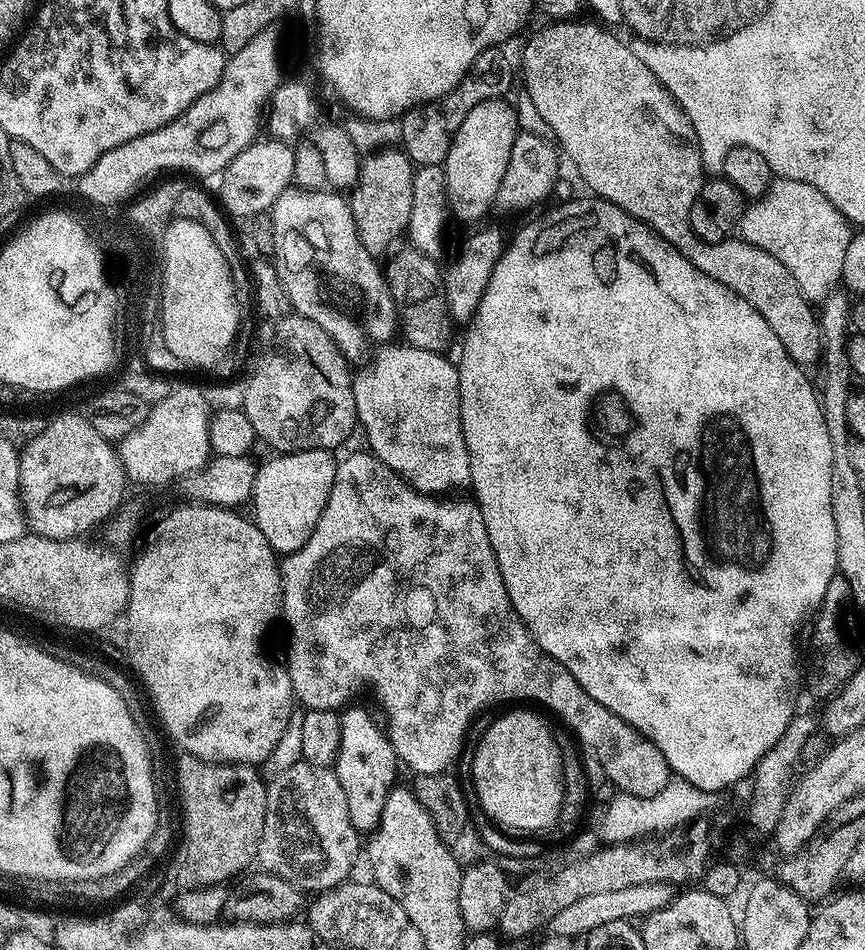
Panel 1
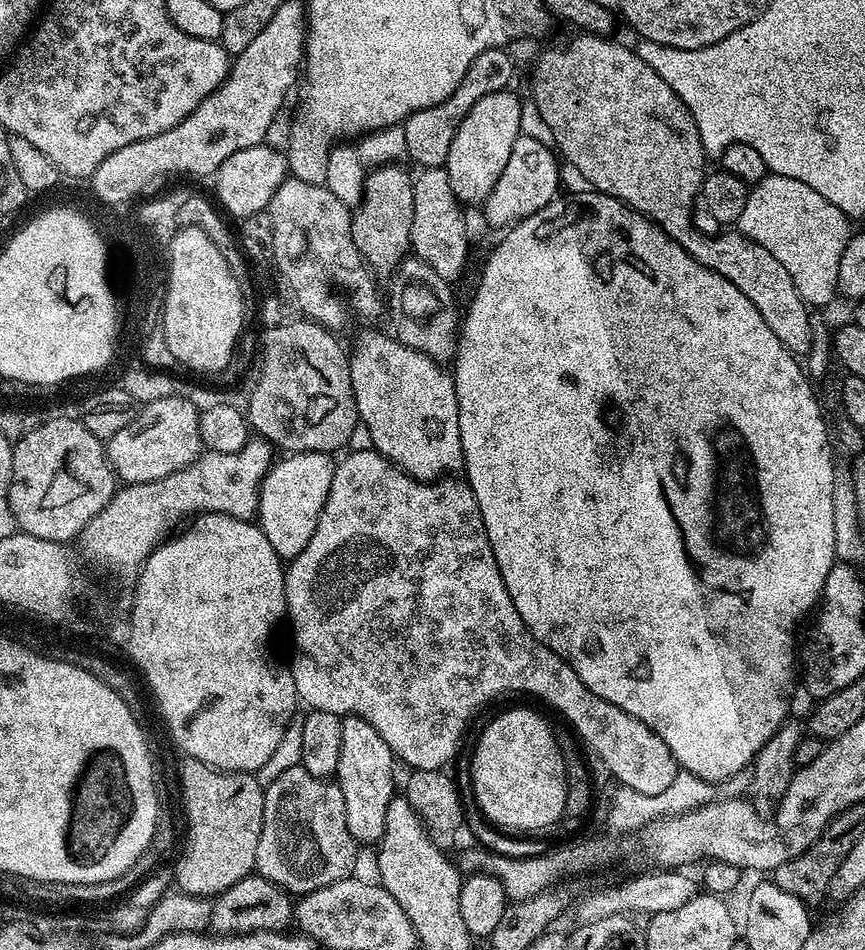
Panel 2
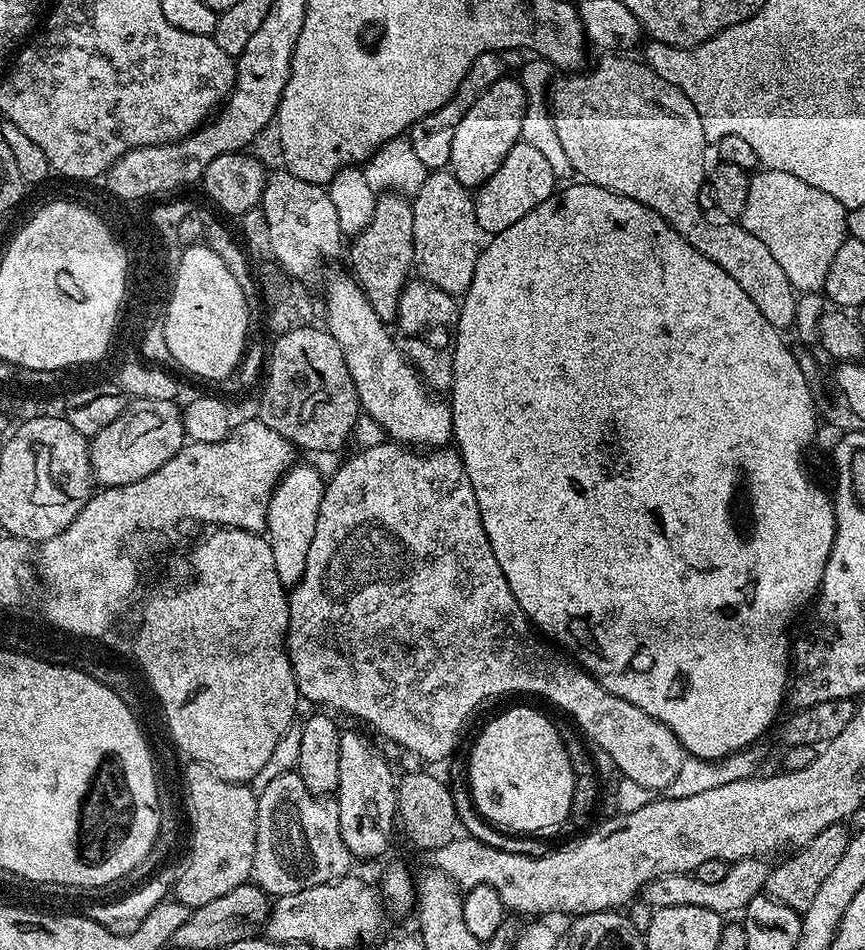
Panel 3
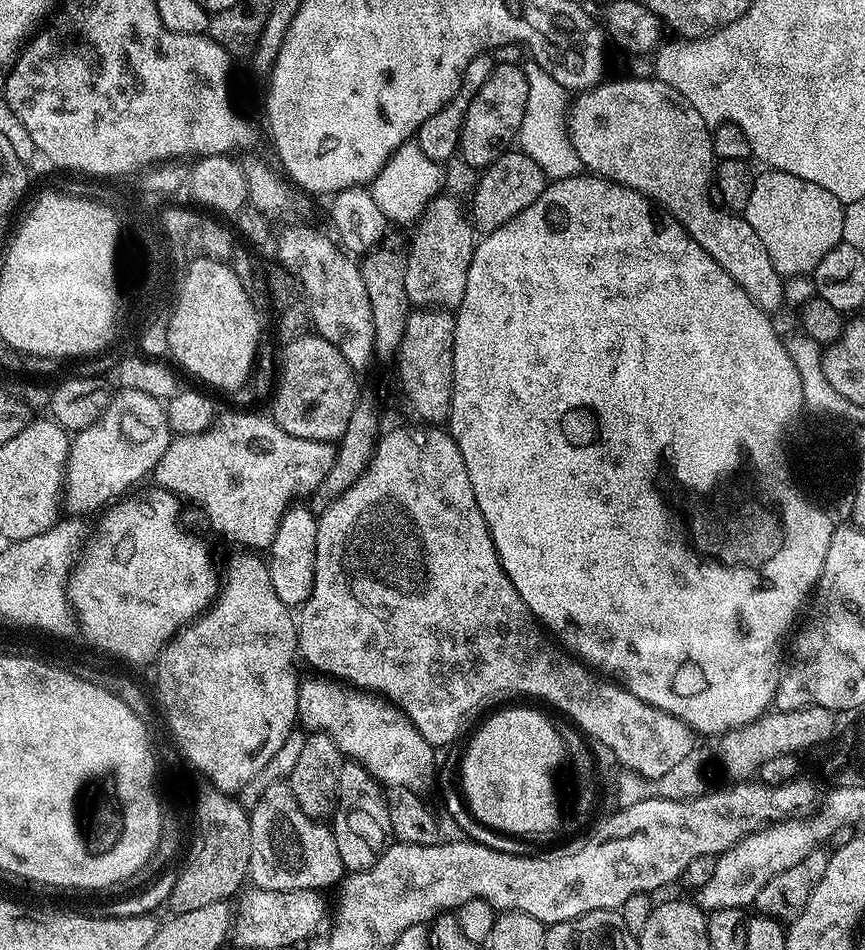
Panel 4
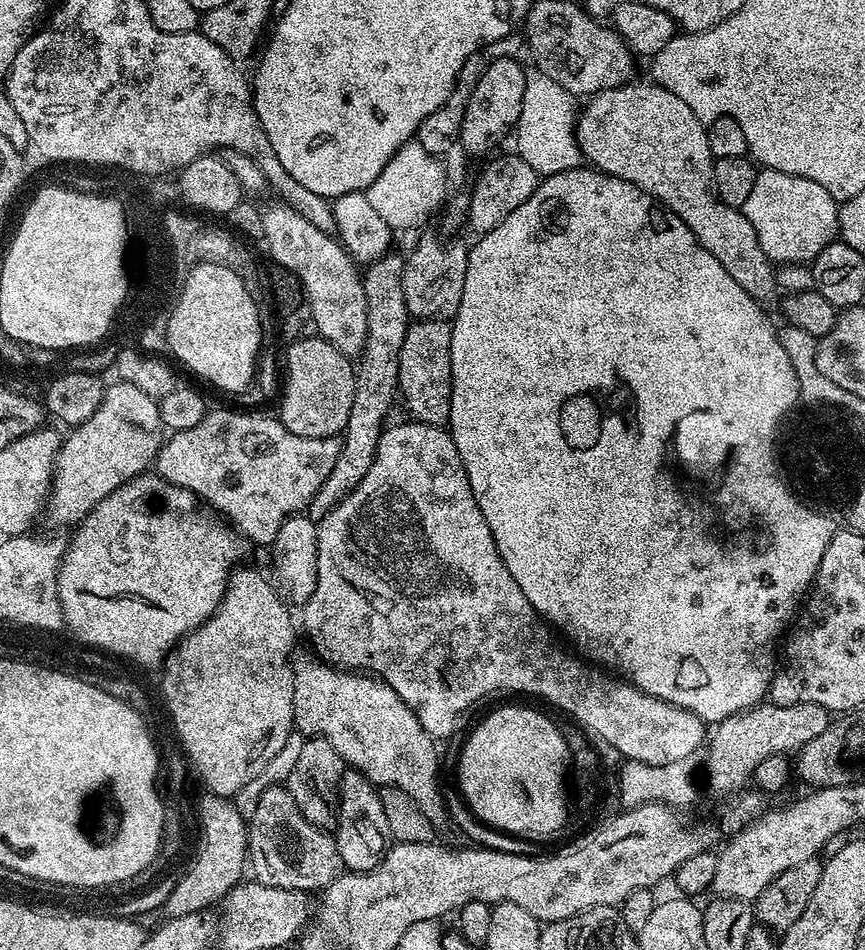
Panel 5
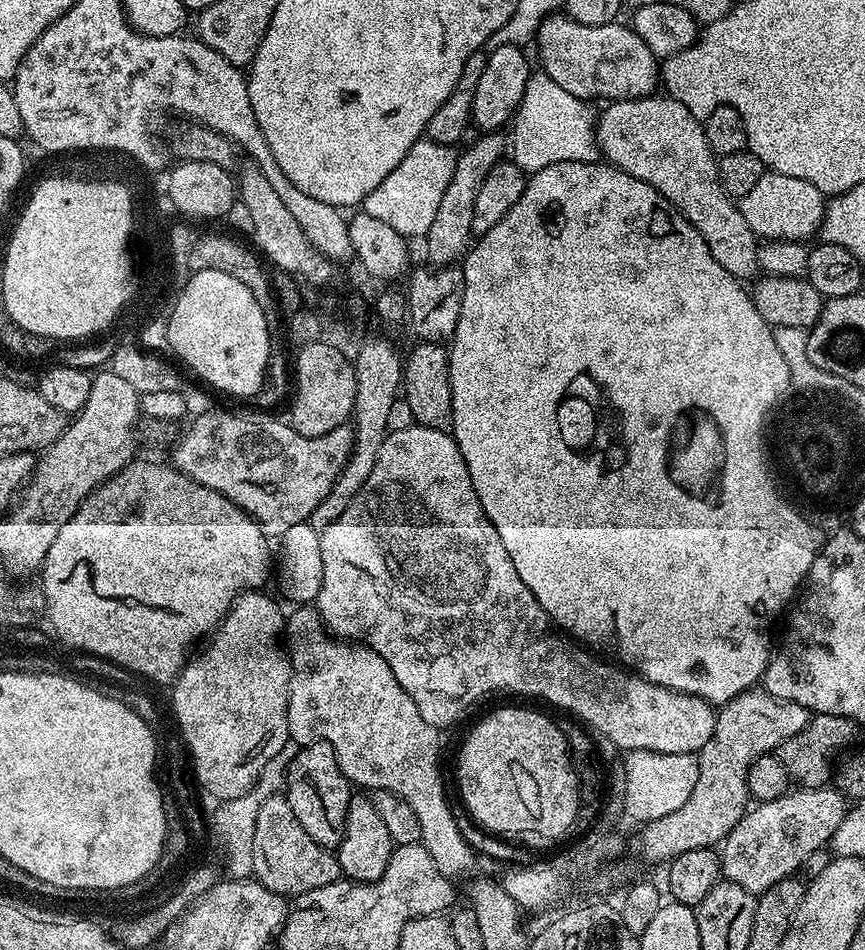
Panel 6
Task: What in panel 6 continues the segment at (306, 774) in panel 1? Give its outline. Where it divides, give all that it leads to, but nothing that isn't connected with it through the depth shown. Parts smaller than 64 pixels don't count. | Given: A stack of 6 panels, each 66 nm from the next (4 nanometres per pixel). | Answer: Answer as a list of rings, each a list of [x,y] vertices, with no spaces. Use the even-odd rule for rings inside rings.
[[[287,795],[266,798],[254,822],[254,866],[252,876],[266,888],[285,898],[295,898],[310,890],[330,886],[341,879],[340,862],[335,851],[323,848],[294,818]]]

